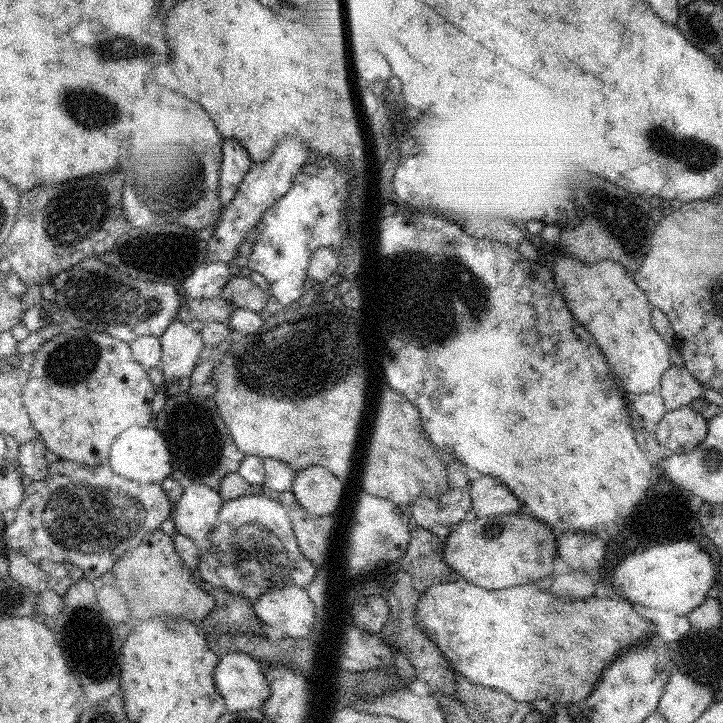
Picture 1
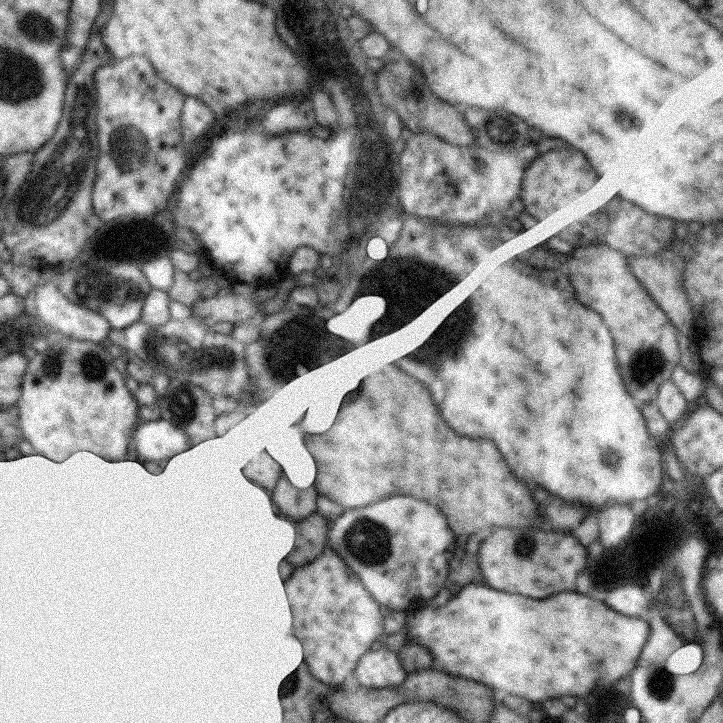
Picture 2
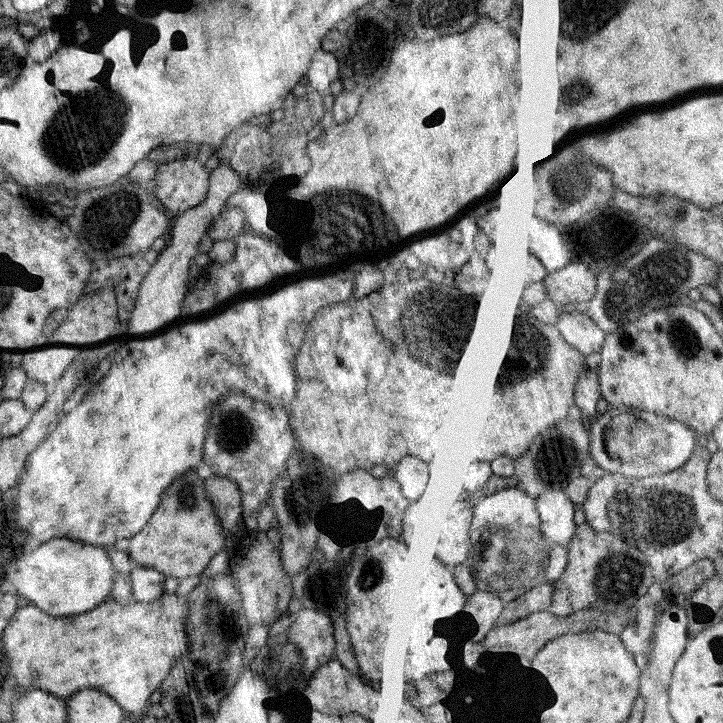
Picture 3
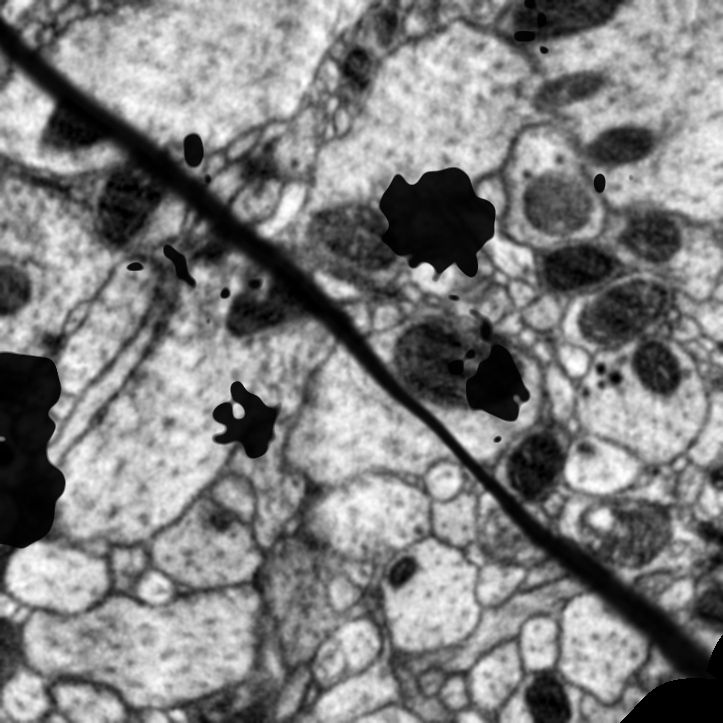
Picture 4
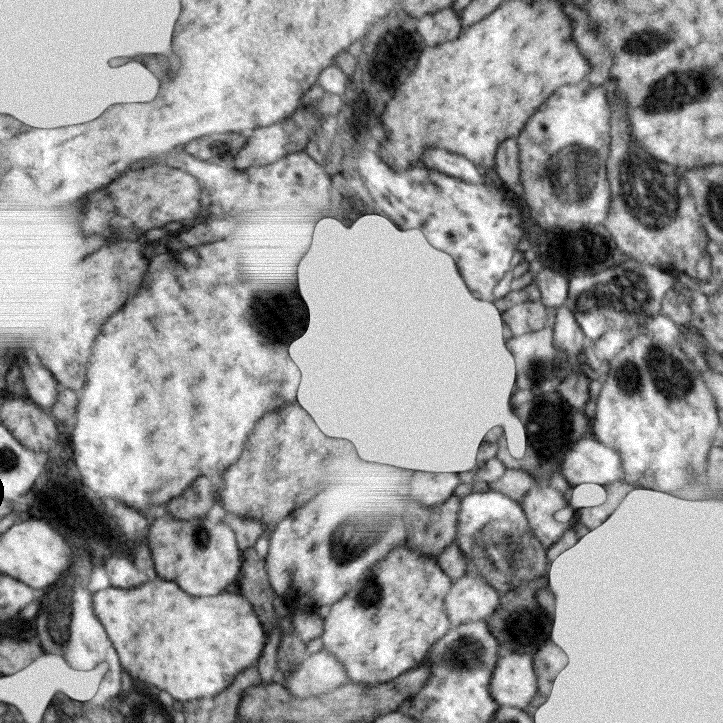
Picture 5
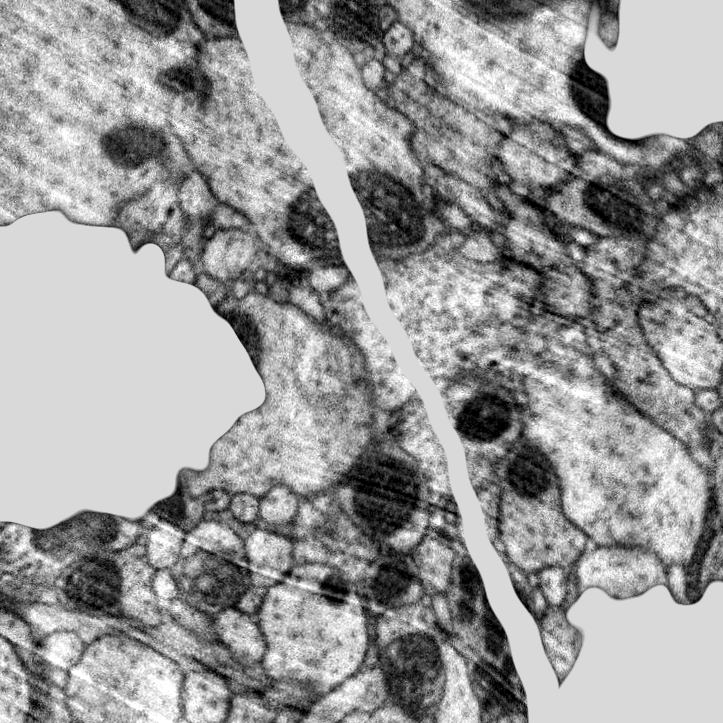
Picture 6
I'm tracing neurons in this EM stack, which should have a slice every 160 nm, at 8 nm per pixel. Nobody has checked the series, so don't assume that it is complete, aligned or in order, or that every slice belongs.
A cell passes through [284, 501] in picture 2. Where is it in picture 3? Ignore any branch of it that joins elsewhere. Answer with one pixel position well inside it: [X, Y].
[413, 478]

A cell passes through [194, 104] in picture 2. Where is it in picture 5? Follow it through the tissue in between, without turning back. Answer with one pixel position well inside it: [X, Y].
[507, 158]

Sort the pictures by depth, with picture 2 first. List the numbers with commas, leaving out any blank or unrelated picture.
2, 5, 1, 4, 3, 6

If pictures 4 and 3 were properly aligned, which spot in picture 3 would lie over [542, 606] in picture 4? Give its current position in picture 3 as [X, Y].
[519, 644]

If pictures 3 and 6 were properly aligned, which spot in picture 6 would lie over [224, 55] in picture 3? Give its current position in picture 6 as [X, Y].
[486, 33]

